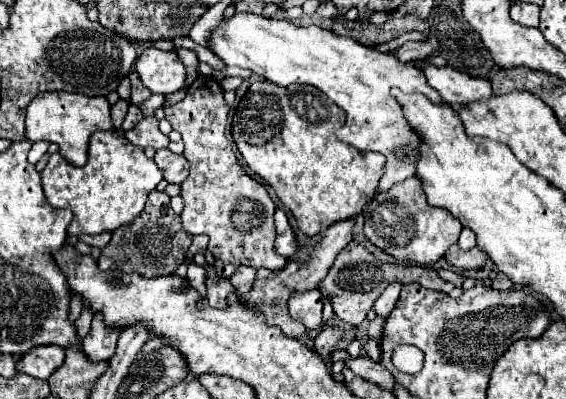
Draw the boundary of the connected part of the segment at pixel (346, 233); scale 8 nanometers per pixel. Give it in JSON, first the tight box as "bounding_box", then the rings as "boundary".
{"bounding_box":[240,219,354,337],"boundary":[[[344,219],[344,221],[336,221],[332,227],[329,227],[324,234],[323,239],[313,249],[310,257],[310,261],[302,261],[302,263],[296,263],[296,261],[288,261],[288,265],[280,271],[270,271],[270,269],[260,269],[256,273],[256,281],[254,281],[254,287],[250,289],[250,293],[246,293],[244,297],[240,297],[242,305],[246,307],[254,307],[256,311],[260,311],[266,319],[268,325],[278,325],[282,329],[282,333],[286,337],[300,337],[304,335],[304,325],[296,319],[290,317],[288,313],[288,299],[294,295],[294,293],[302,293],[302,291],[308,291],[308,289],[314,289],[320,279],[326,277],[332,261],[336,259],[336,255],[352,241],[352,227],[354,227],[354,219]]]}

